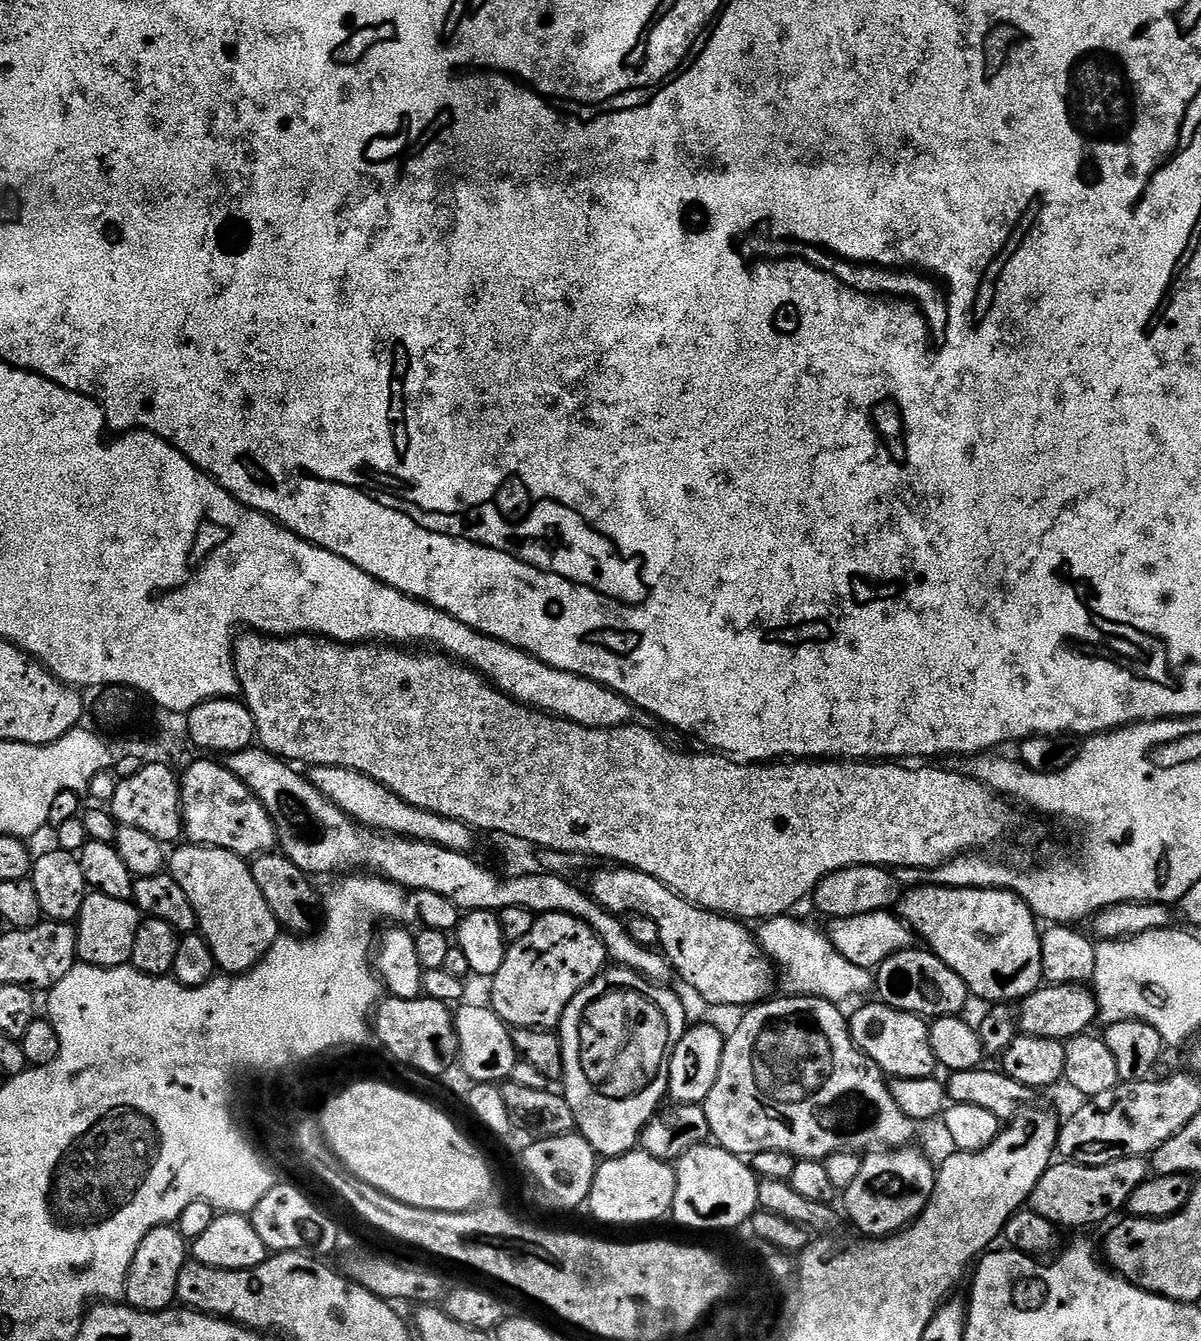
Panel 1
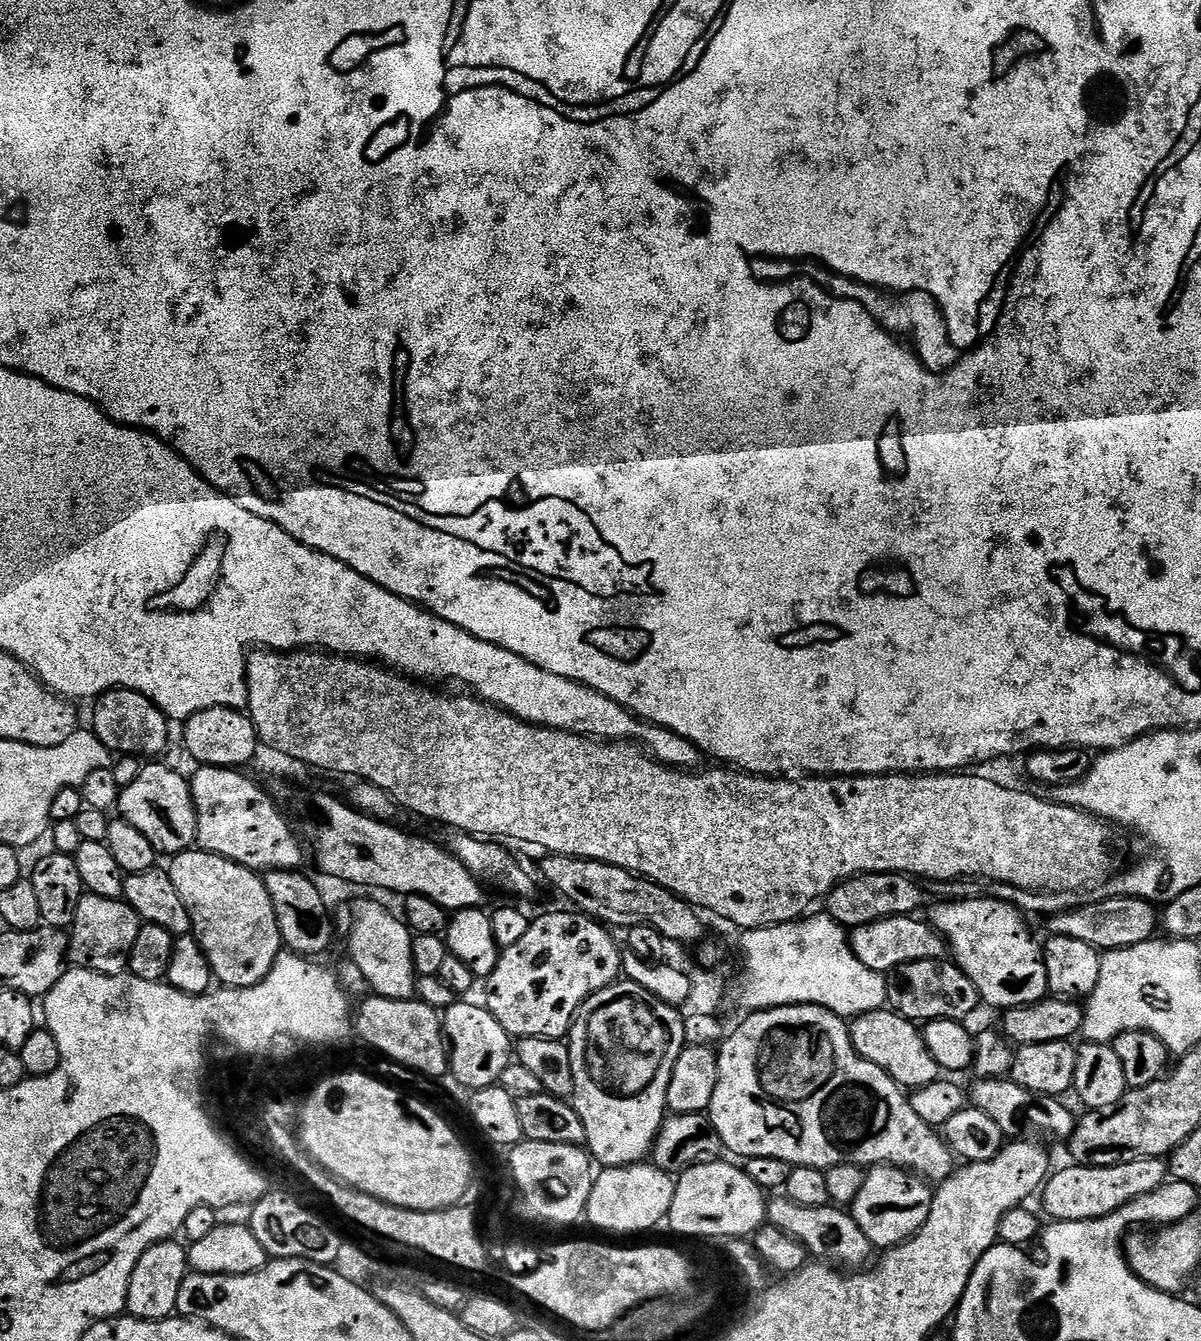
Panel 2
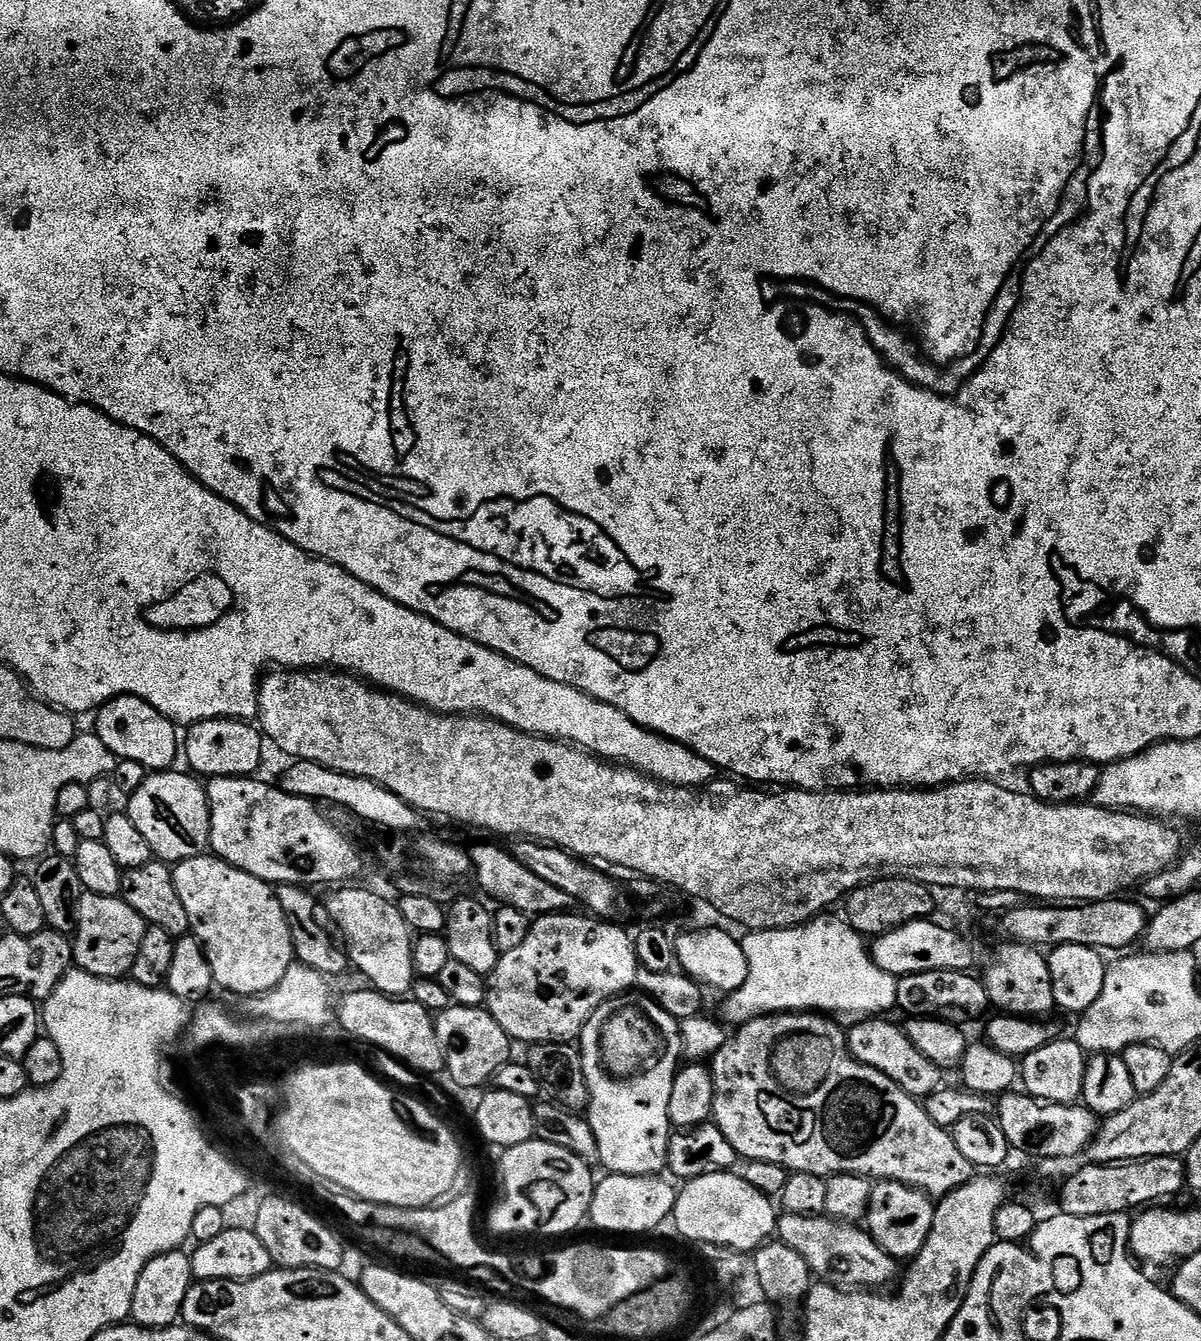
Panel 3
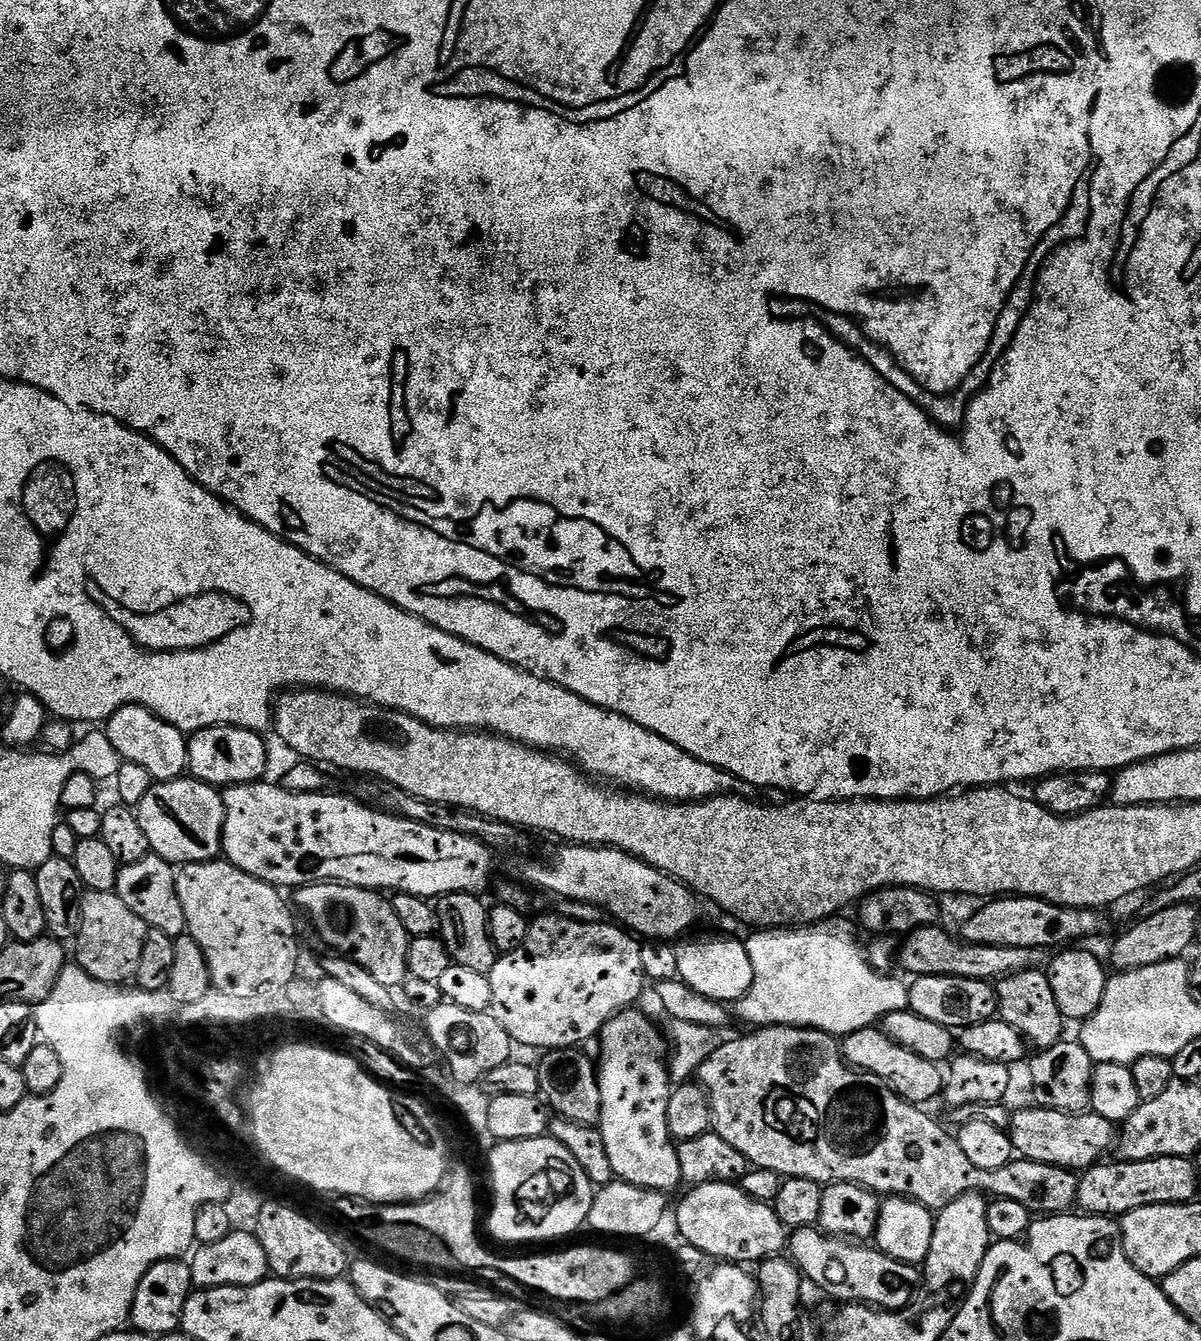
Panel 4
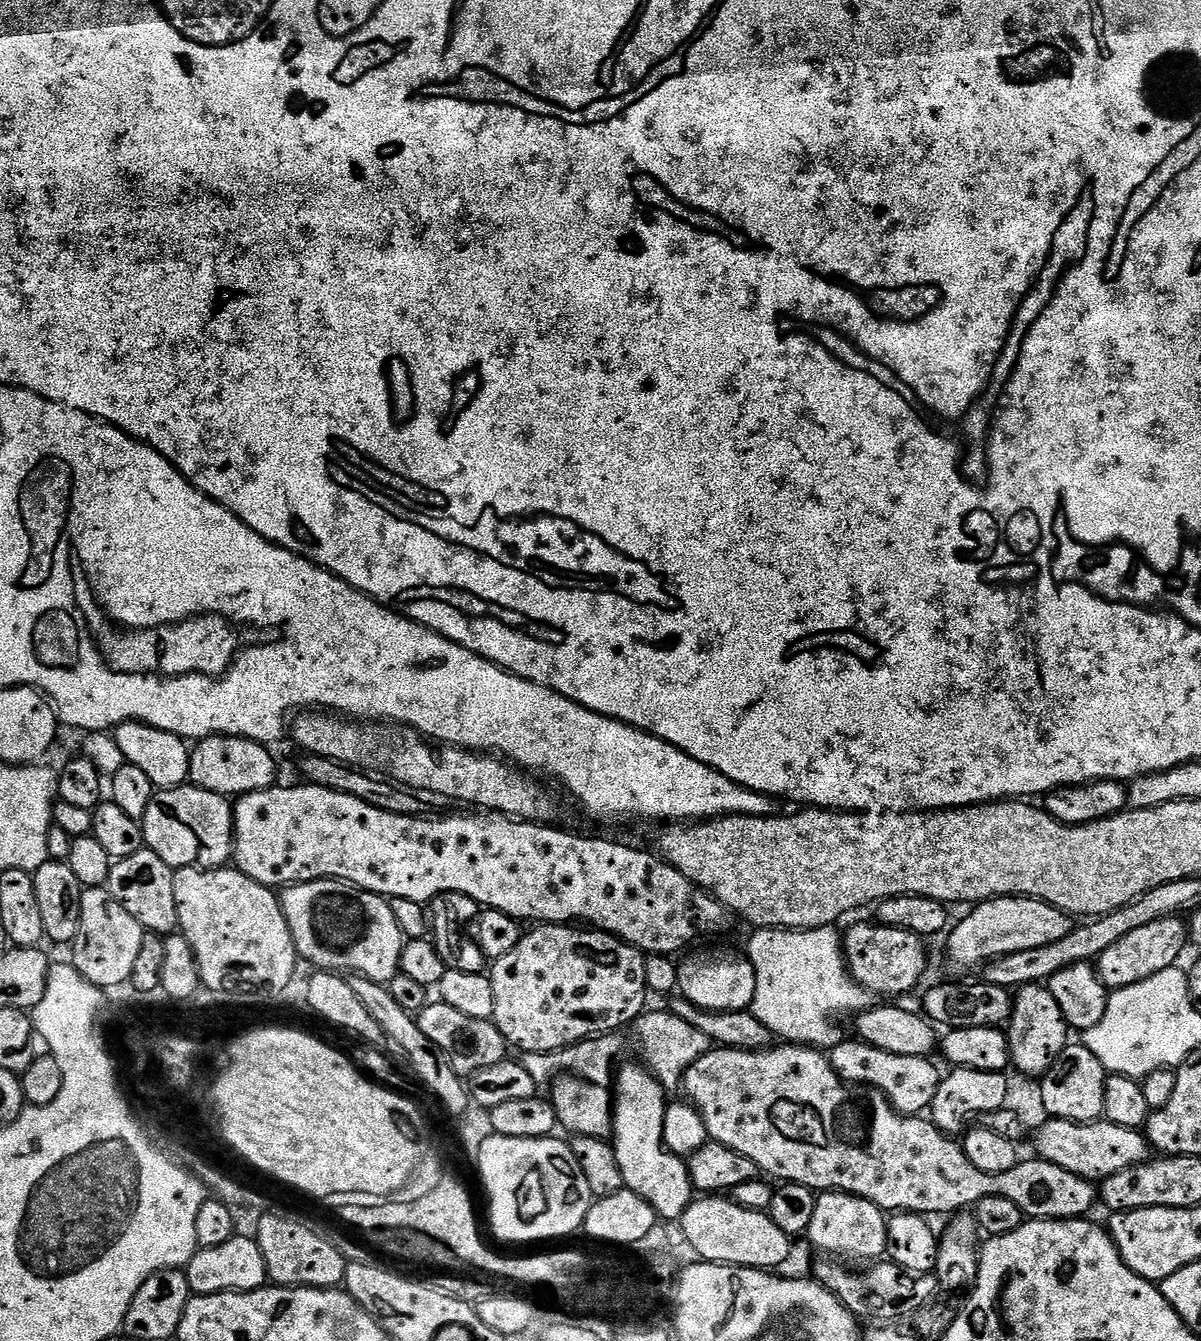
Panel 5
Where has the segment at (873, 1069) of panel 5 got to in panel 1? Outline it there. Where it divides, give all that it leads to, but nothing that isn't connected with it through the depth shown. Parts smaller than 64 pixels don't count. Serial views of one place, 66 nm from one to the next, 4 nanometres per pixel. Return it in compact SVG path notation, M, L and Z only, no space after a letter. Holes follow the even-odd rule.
M873 1002L850 1016L852 1040L864 1055L873 1060L889 1078L926 1078L936 1076L938 1065L932 1049L932 1030L923 1016L915 1016Z

